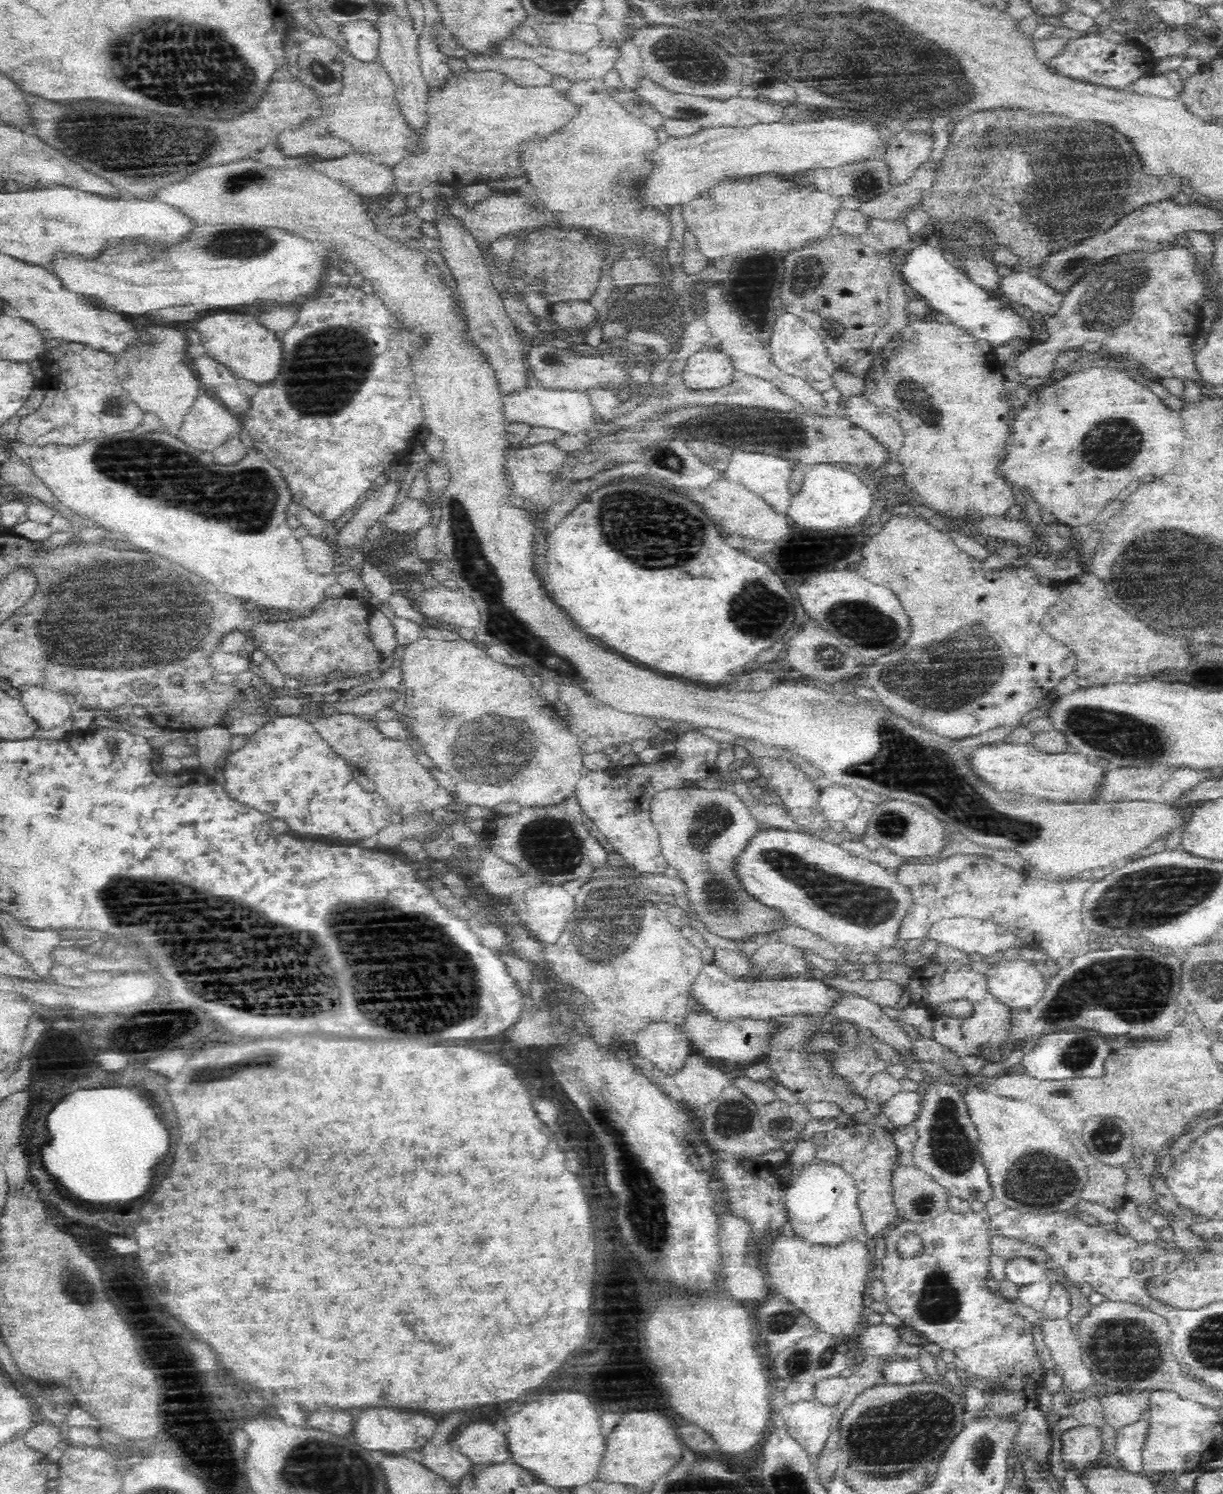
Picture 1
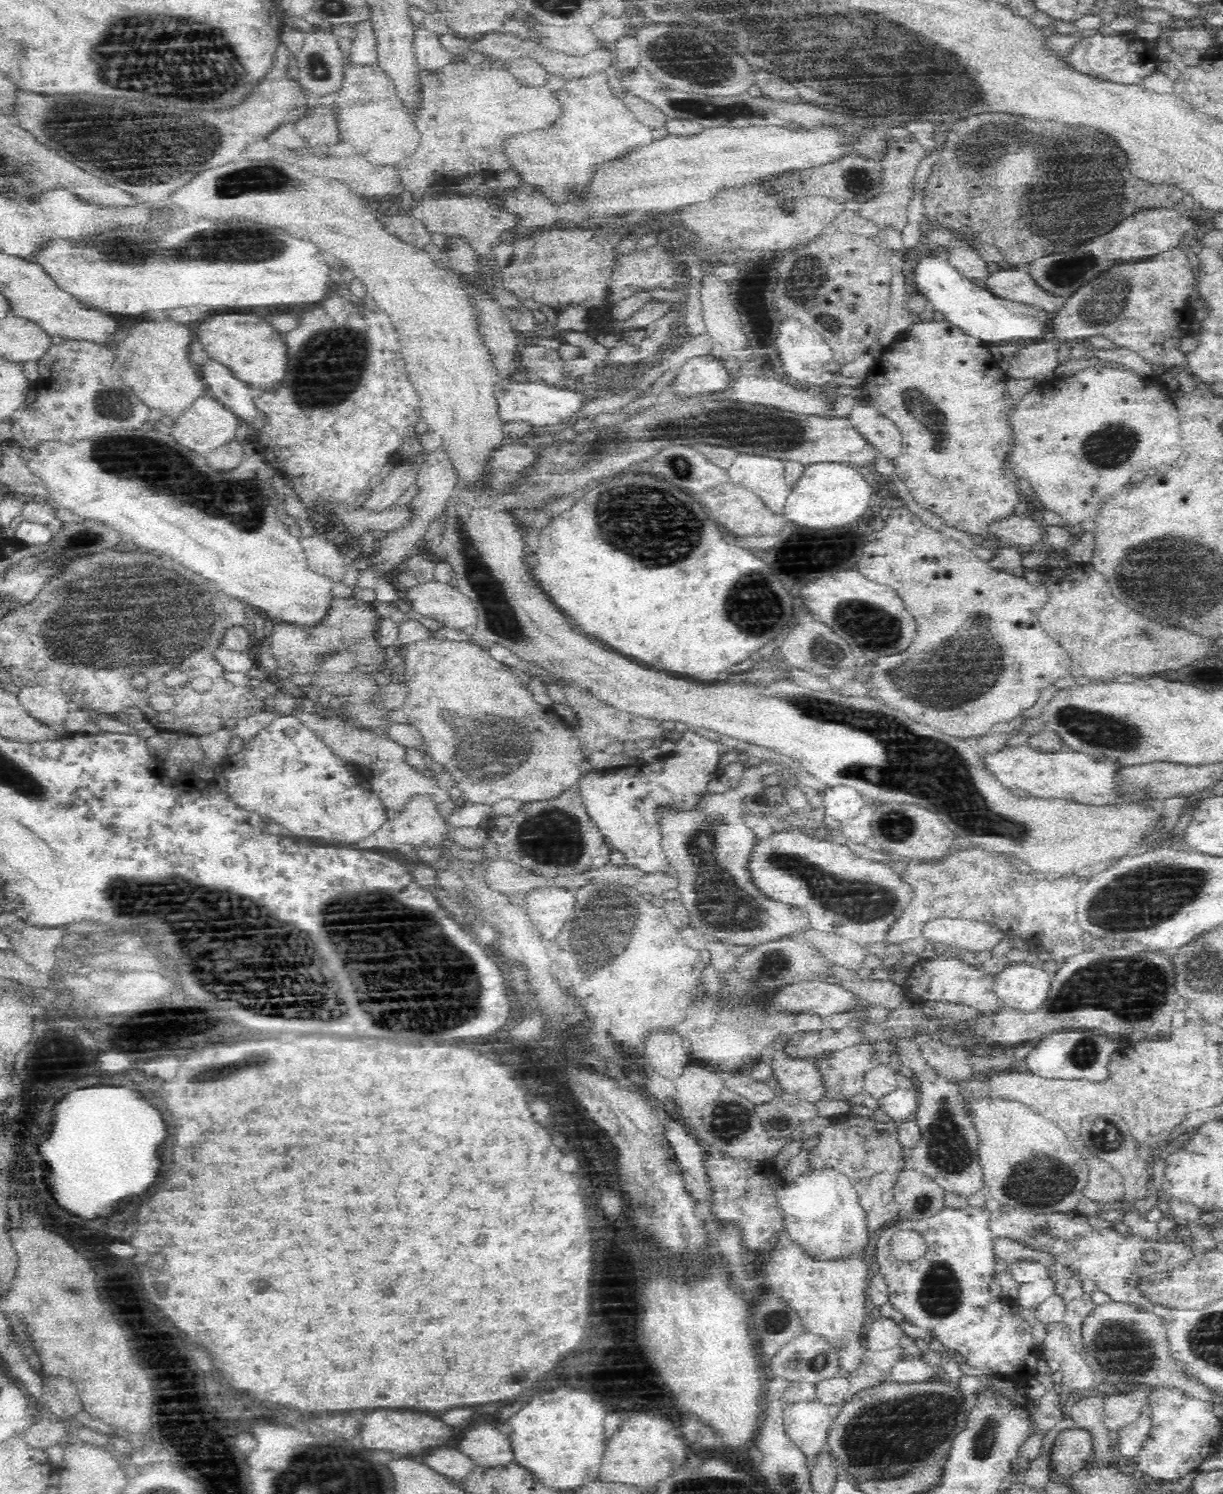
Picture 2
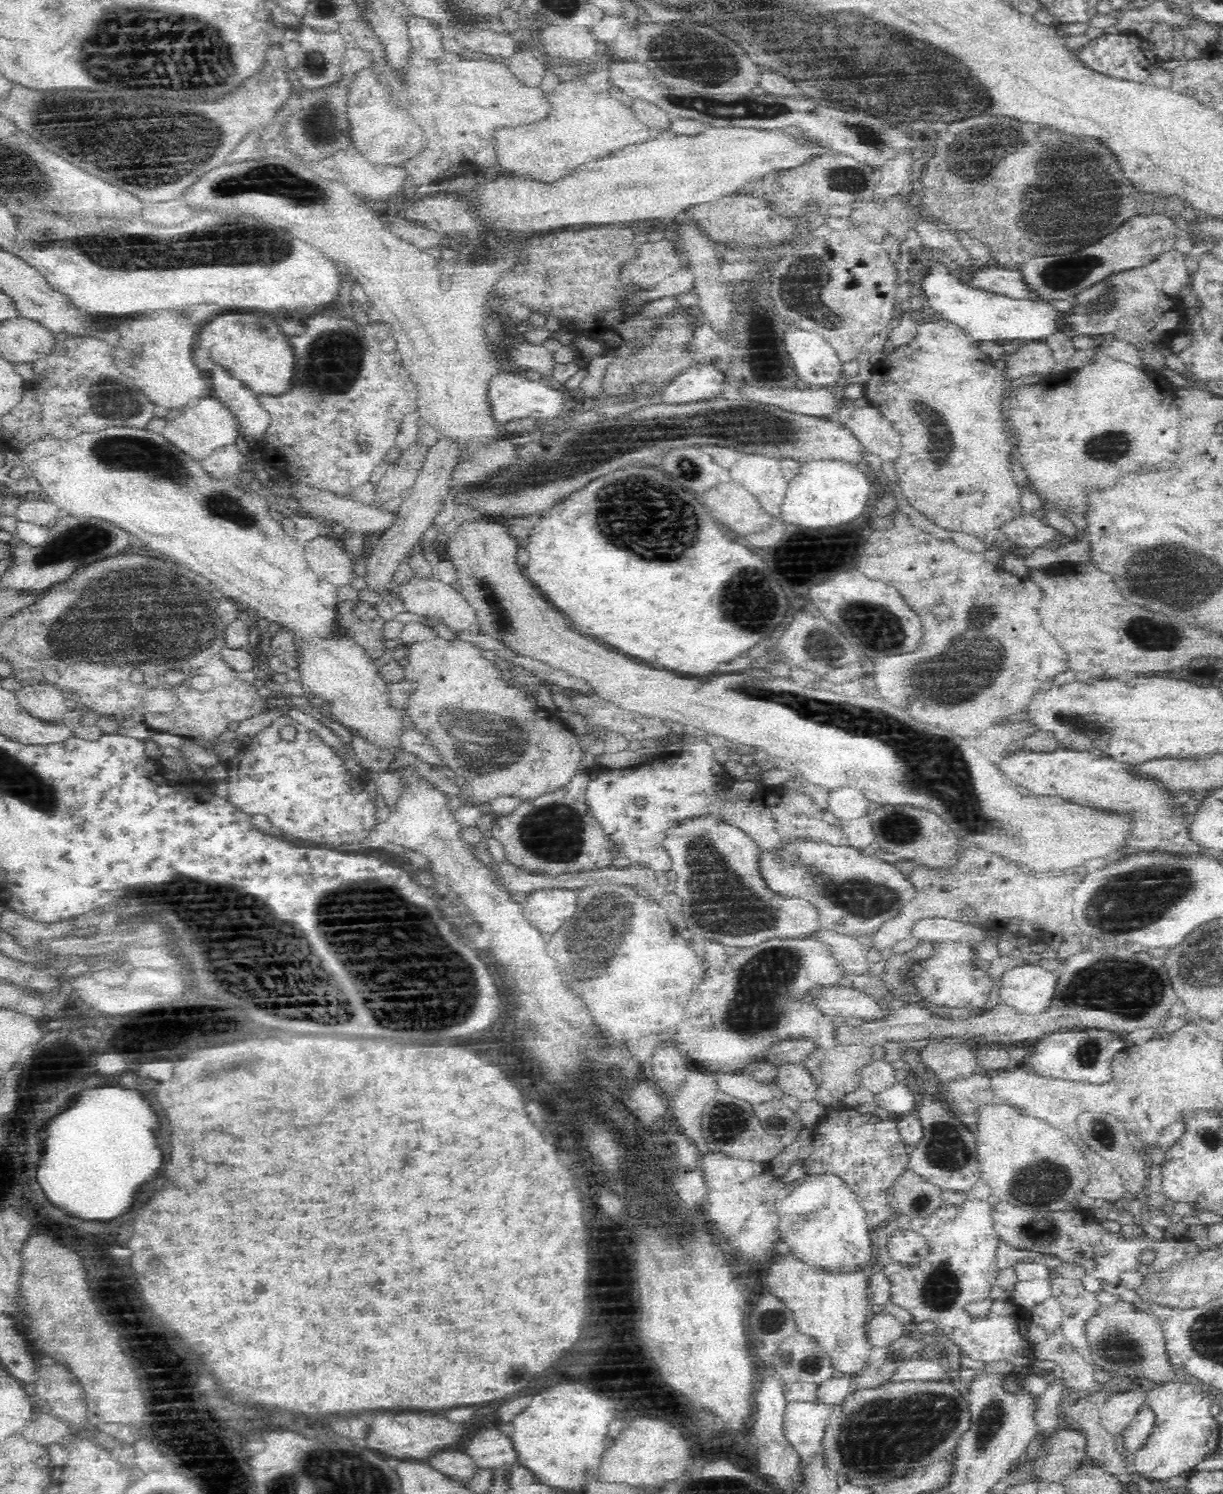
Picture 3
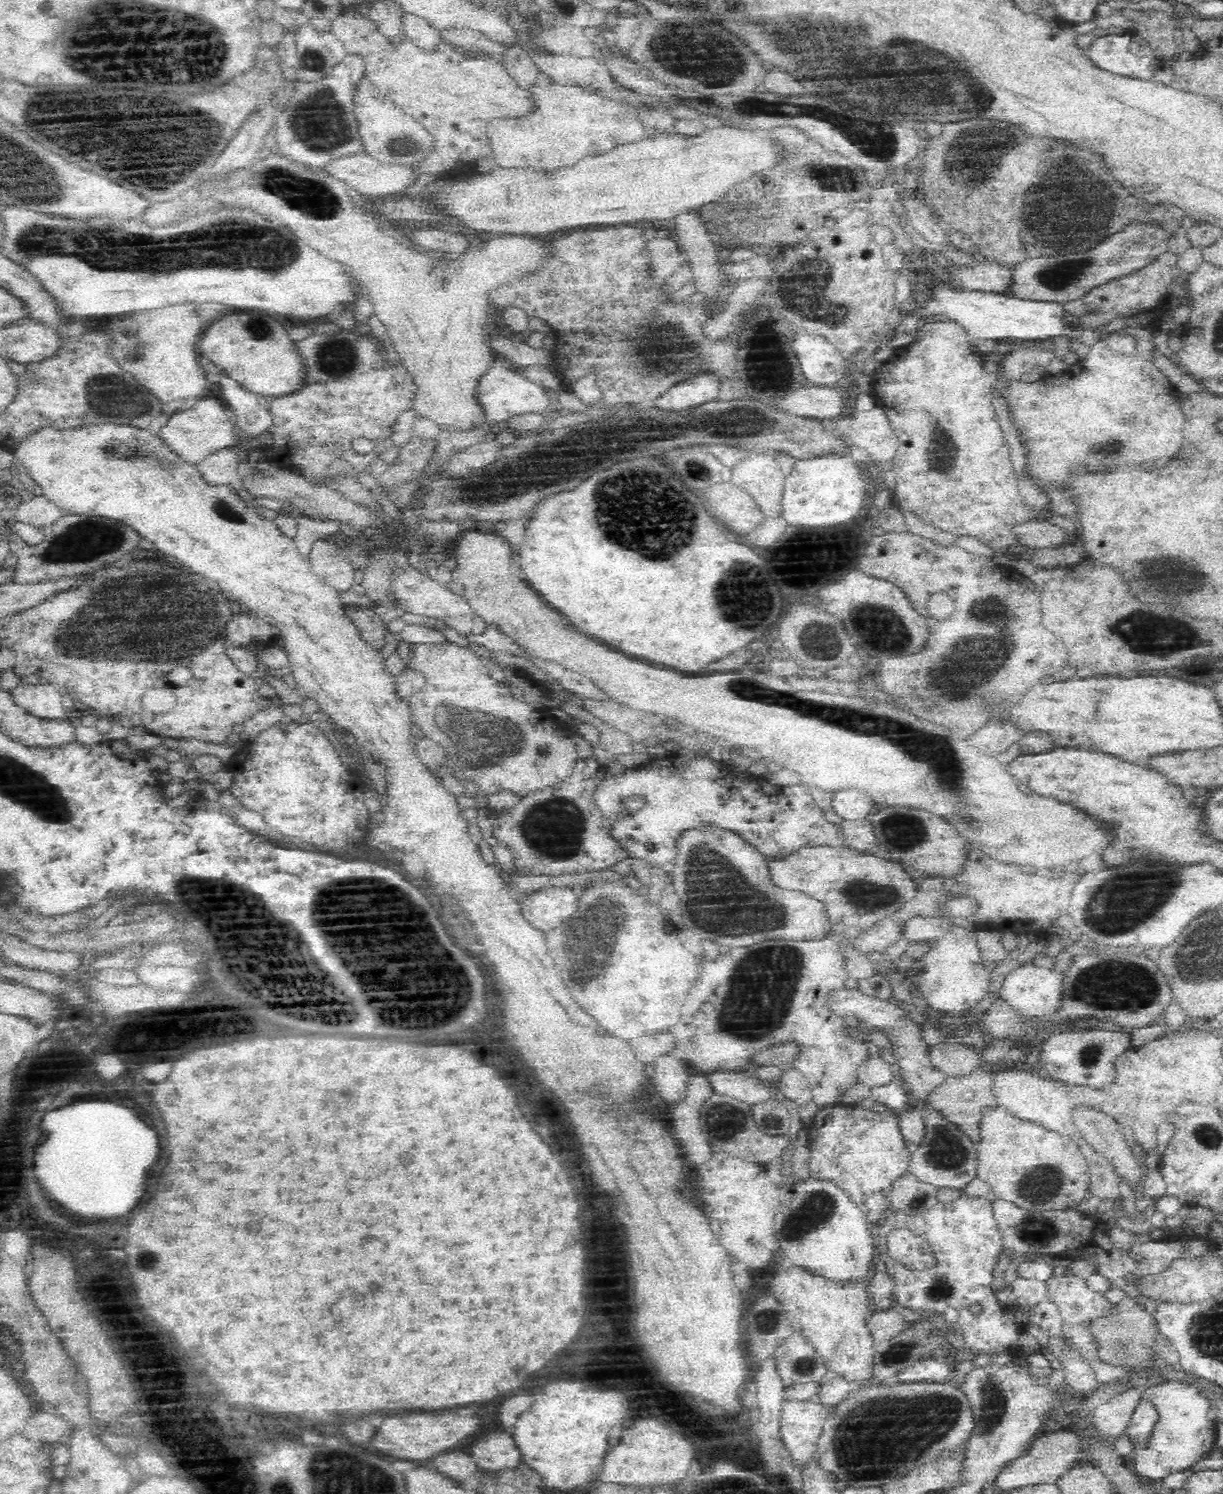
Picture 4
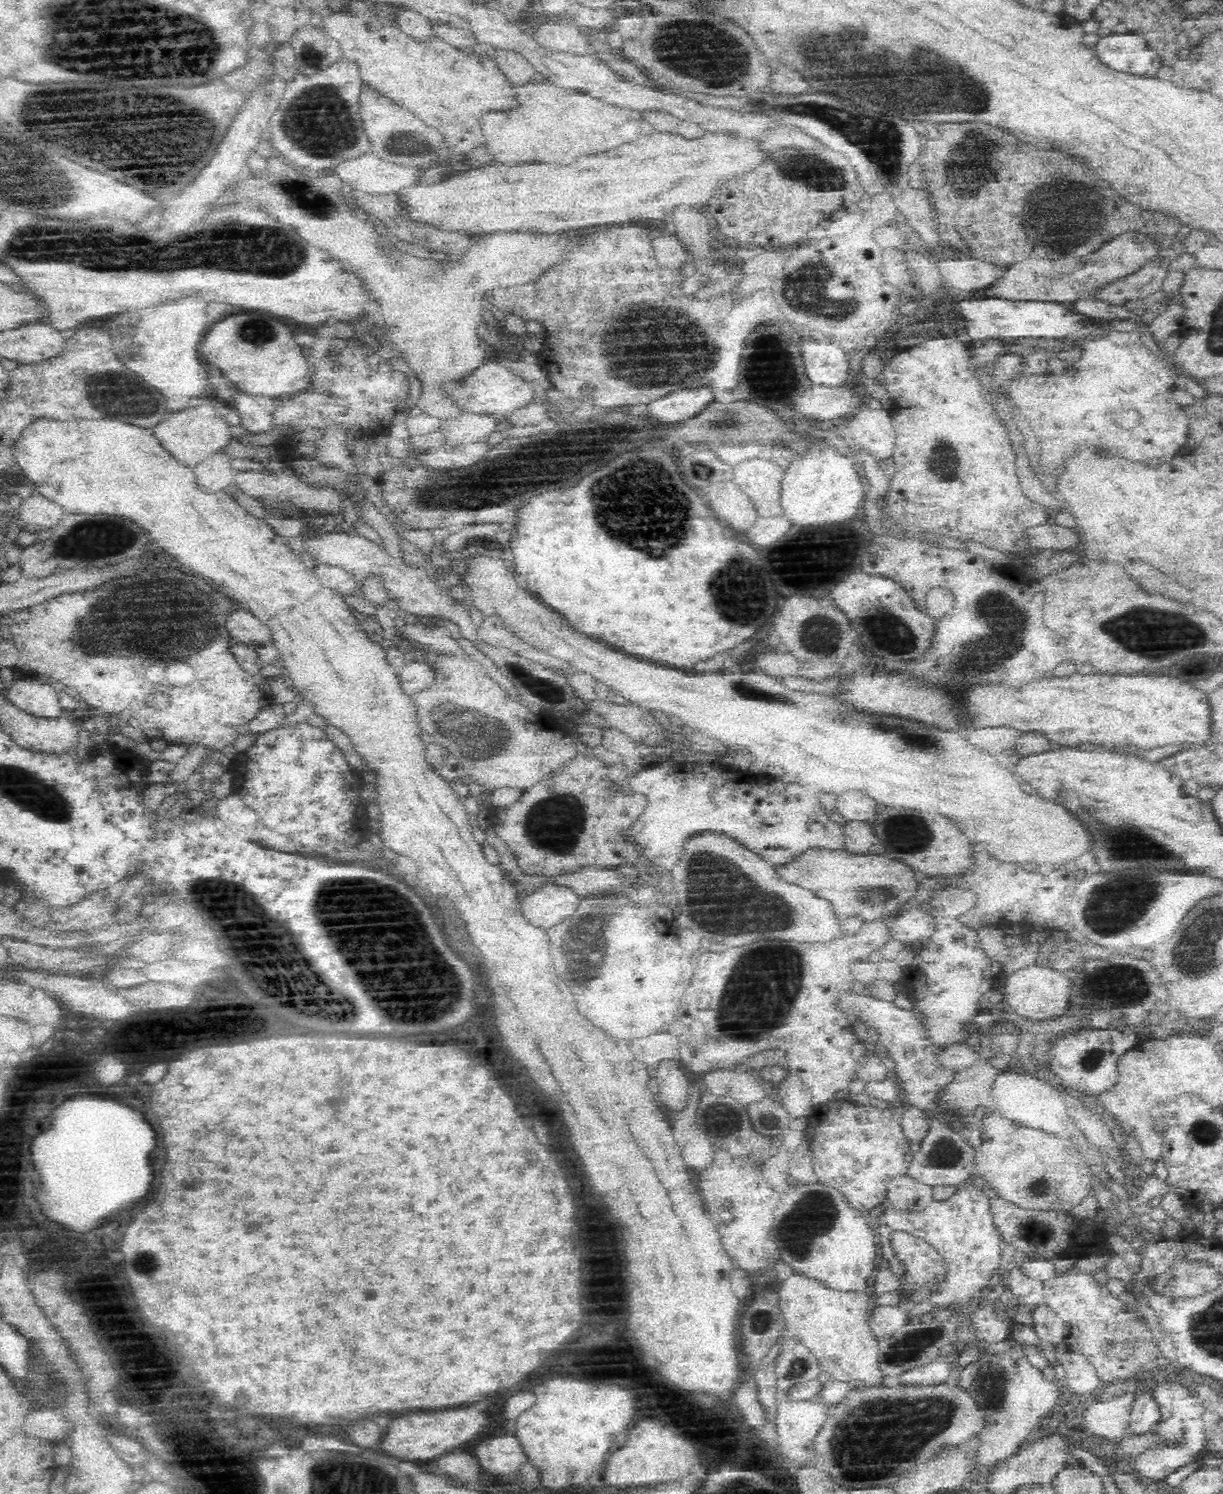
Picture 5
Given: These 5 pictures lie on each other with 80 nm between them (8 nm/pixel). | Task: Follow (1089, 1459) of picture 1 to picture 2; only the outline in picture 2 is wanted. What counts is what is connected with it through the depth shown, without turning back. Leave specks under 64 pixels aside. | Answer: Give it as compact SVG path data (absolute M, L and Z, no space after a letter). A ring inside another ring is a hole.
M1074 1428L1059 1432L1049 1452L1049 1472L1058 1474L1058 1476L1062 1476L1062 1478L1064 1478L1064 1476L1069 1478L1077 1470L1086 1468L1085 1463L1092 1459L1091 1446L1091 1434L1083 1428Z

